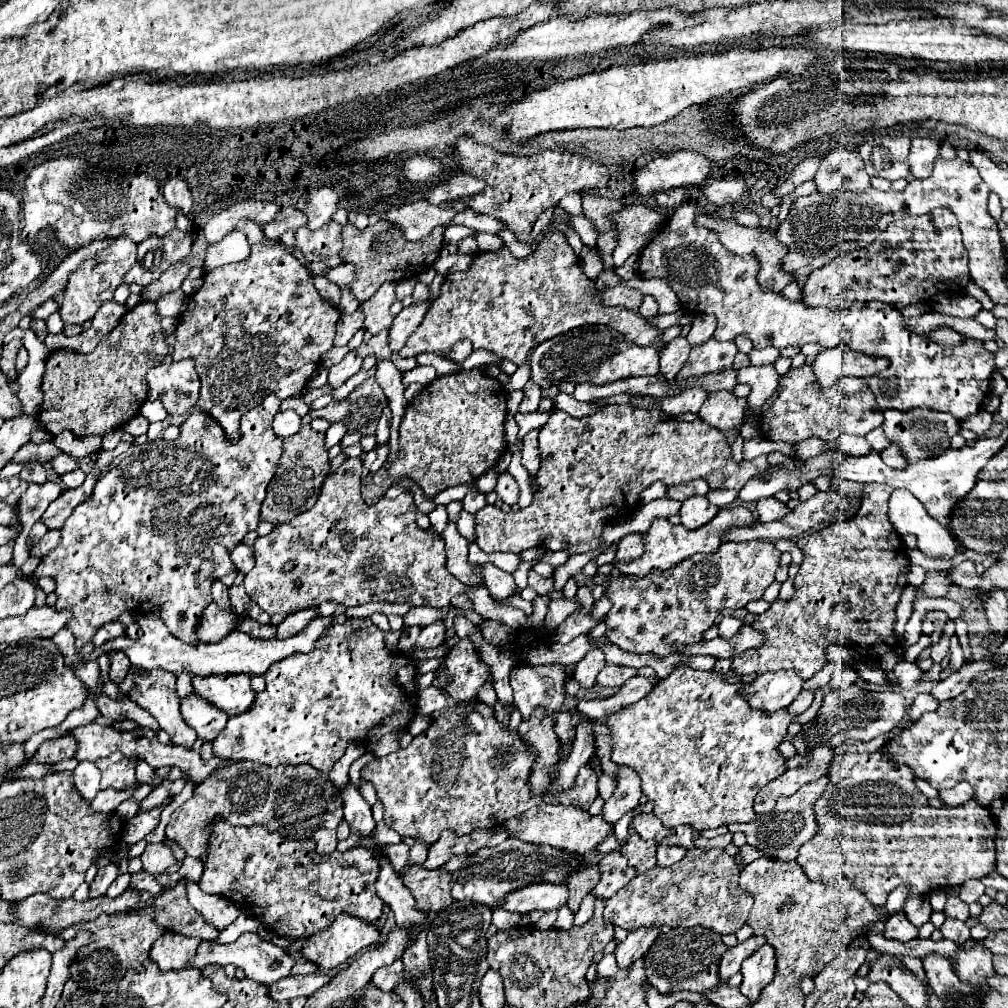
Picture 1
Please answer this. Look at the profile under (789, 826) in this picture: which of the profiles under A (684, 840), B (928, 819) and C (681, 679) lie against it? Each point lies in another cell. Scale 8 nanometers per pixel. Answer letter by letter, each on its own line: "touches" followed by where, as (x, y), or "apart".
A: apart
B: touches (815, 817)
C: touches (743, 822)

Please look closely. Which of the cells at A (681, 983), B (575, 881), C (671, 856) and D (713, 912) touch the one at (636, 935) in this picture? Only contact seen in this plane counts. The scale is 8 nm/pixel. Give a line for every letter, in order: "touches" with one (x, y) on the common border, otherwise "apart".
A: touches (653, 942)
B: apart
C: apart
D: touches (645, 927)

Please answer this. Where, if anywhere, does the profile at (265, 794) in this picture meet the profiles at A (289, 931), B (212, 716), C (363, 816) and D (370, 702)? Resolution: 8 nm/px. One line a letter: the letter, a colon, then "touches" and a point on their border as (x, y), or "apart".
A: touches (267, 829)
B: apart
C: touches (342, 803)
D: touches (254, 761)

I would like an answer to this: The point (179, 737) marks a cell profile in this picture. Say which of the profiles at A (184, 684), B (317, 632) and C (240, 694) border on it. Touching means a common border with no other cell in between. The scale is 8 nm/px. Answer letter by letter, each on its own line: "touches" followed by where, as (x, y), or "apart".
A: touches (175, 689)
B: touches (158, 667)
C: apart

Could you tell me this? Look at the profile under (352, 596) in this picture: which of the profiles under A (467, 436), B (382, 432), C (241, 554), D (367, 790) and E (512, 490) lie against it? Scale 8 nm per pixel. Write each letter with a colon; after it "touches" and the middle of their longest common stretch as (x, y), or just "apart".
A: touches (363, 498)
B: apart
C: touches (254, 560)
D: apart
E: apart

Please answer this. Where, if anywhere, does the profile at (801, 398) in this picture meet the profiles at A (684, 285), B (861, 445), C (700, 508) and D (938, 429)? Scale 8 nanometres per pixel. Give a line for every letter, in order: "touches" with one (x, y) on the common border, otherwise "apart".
A: touches (873, 394)
B: touches (850, 434)
C: apart
D: touches (882, 418)

